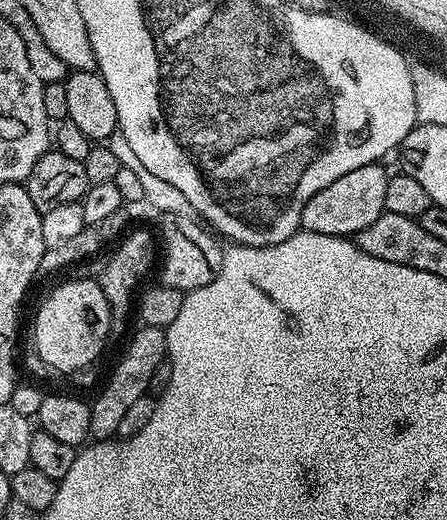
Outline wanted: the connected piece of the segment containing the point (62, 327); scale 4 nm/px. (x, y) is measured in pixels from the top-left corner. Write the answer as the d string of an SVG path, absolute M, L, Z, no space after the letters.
M75 278L72 282L63 282L43 303L35 314L35 350L39 358L47 366L60 370L63 374L71 374L74 370L83 370L90 362L99 358L103 345L108 345L111 328L111 309L109 300L105 300L105 292L98 281L92 278Z

